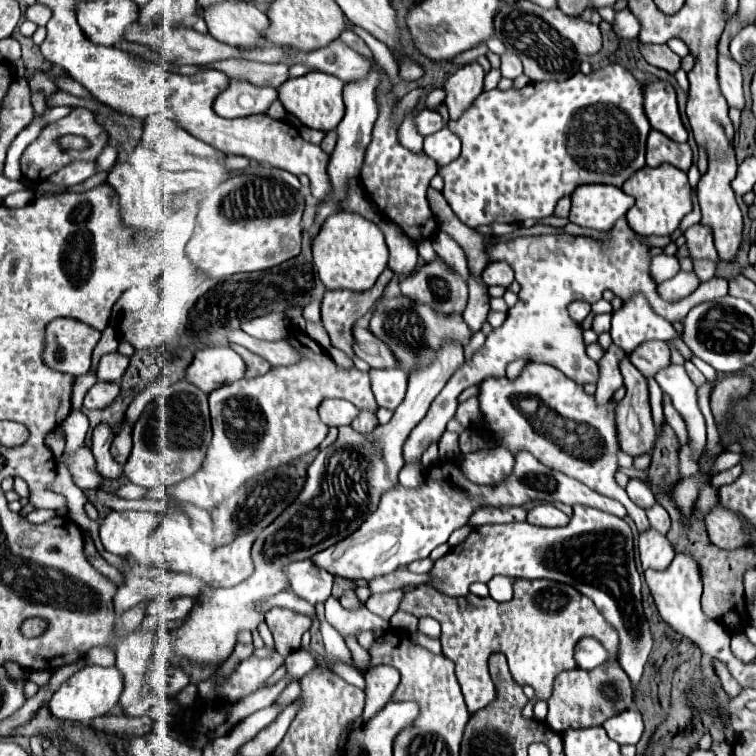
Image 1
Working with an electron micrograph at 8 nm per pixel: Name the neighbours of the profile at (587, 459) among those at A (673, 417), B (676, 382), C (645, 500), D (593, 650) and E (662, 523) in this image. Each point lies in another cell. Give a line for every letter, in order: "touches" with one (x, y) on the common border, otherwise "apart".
A: apart
B: apart
C: touches (632, 500)
D: apart
E: touches (647, 518)

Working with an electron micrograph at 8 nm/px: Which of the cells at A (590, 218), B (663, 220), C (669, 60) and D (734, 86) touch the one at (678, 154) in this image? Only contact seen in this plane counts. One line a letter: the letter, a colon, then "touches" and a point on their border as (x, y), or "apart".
A: apart
B: touches (668, 165)
C: apart
D: apart

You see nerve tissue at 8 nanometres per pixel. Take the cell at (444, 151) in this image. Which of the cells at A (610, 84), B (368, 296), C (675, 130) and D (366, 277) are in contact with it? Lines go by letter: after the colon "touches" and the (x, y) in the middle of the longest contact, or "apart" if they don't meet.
A: touches (460, 146)
B: apart
C: apart
D: apart

